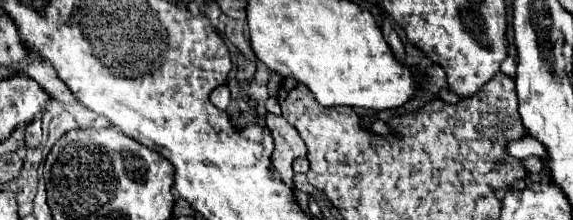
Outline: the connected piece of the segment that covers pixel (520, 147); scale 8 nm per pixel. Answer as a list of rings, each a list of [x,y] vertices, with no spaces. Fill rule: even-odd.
[[[522,137],[514,143],[510,143],[506,147],[506,151],[510,151],[512,157],[520,157],[520,159],[530,157],[530,155],[546,159],[546,147],[542,147],[542,143],[538,143],[538,139],[534,139],[534,137]]]

